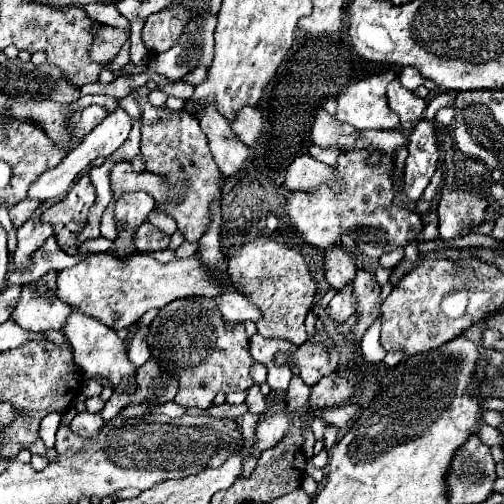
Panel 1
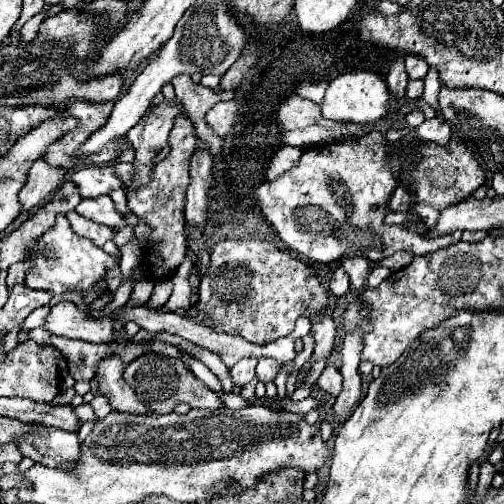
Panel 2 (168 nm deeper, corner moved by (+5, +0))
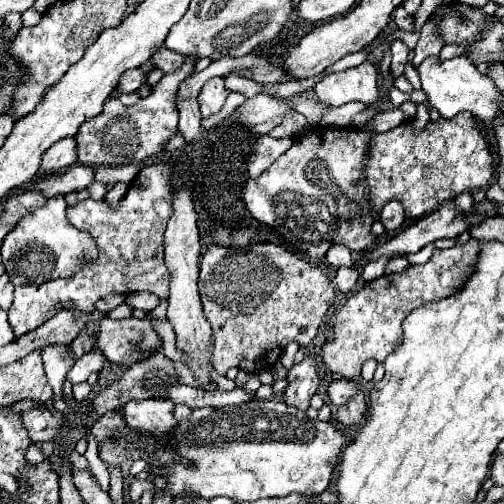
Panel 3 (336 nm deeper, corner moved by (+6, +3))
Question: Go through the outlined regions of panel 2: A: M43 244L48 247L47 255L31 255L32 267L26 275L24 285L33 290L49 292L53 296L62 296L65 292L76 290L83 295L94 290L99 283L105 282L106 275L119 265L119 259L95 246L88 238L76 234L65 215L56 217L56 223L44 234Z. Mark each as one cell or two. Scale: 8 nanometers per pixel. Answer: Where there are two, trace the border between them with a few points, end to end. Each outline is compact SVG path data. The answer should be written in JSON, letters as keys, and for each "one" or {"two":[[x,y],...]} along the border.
{"A":"one"}

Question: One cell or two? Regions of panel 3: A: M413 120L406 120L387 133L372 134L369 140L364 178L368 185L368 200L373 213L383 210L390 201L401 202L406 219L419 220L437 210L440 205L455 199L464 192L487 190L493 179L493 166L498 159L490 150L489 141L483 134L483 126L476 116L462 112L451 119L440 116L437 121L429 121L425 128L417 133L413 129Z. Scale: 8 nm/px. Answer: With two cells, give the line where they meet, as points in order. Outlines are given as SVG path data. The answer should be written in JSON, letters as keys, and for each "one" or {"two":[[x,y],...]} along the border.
{"A":"one"}

